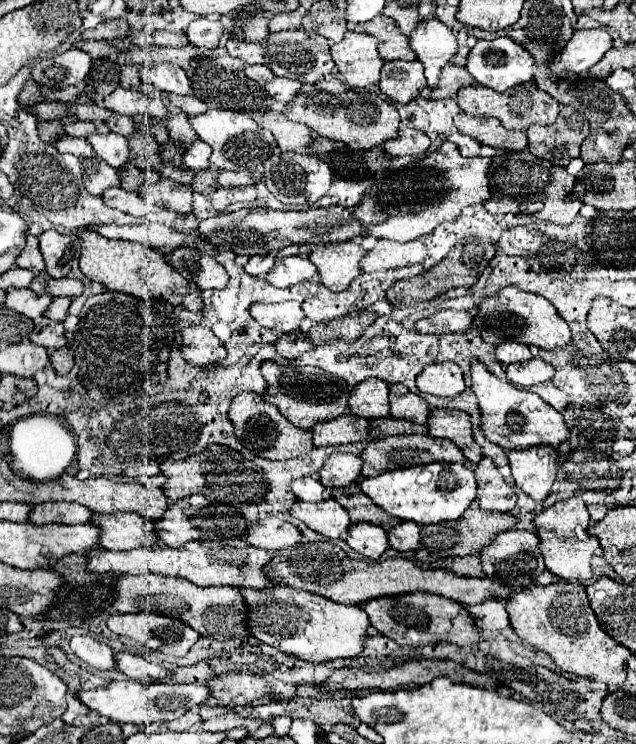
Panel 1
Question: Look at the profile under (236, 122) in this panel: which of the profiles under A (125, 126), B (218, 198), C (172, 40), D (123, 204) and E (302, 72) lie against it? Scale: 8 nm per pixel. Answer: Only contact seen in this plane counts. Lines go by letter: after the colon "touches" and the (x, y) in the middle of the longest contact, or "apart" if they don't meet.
A: apart
B: apart
C: apart
D: apart
E: apart

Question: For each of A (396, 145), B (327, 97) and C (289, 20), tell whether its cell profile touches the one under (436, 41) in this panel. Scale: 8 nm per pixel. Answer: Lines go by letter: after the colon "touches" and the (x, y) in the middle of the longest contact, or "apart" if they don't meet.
A: apart
B: apart
C: apart

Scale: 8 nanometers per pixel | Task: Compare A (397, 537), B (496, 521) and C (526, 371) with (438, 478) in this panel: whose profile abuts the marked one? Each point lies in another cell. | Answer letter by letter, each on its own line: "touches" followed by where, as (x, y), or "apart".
A: touches (413, 522)
B: touches (448, 521)
C: apart

